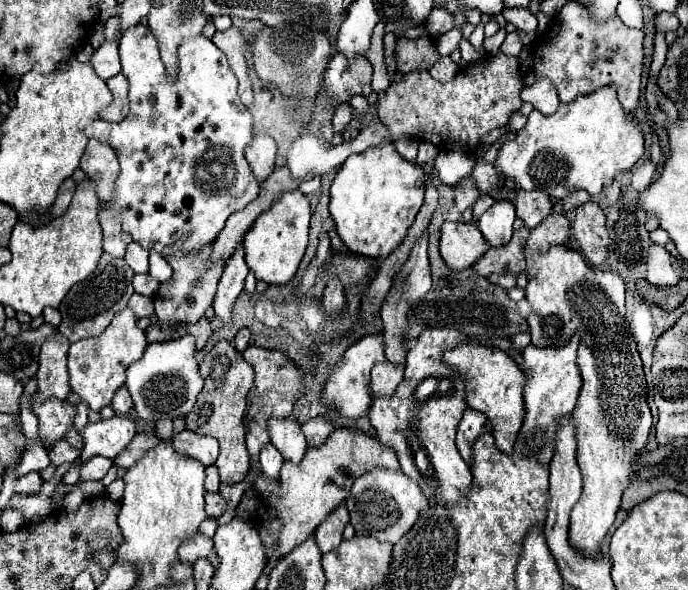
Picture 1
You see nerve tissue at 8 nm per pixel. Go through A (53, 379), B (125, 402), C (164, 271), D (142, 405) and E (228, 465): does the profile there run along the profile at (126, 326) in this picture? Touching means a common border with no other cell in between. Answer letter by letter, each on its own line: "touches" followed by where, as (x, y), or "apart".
A: touches (67, 367)
B: touches (115, 392)
C: apart
D: touches (133, 362)
E: apart

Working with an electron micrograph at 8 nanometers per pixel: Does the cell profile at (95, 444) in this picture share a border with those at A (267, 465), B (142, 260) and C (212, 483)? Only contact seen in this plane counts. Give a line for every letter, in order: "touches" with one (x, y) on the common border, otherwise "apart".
A: apart
B: apart
C: apart

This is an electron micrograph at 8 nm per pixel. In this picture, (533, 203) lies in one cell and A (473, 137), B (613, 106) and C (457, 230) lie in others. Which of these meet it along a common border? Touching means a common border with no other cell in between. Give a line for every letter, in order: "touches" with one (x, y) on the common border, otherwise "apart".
A: apart
B: touches (535, 188)
C: apart

